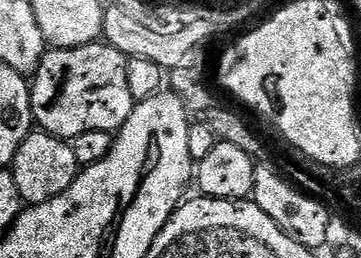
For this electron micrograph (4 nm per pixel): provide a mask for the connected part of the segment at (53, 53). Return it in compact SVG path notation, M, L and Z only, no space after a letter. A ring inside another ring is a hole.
M103 41L82 47L47 50L30 85L33 120L43 132L67 141L74 140L86 132L118 131L128 120L136 104L130 91L128 62L127 56L120 50Z

